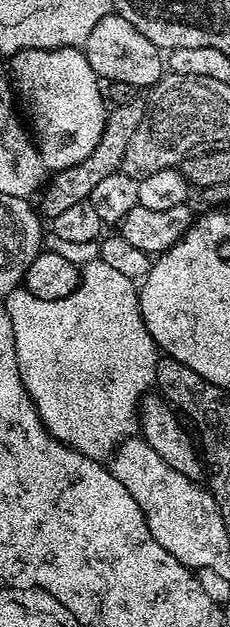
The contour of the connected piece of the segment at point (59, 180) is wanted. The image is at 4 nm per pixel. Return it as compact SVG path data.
M140 96L130 100L130 104L111 107L110 113L104 120L102 140L98 140L98 148L94 148L94 152L90 152L90 156L86 156L86 160L82 160L82 164L78 164L74 168L57 170L47 179L42 190L42 197L39 199L39 201L41 200L39 209L45 219L53 220L62 215L66 208L91 199L94 187L105 176L117 173L123 167L126 148L134 137L134 132L142 124L142 116L146 110L147 101Z

